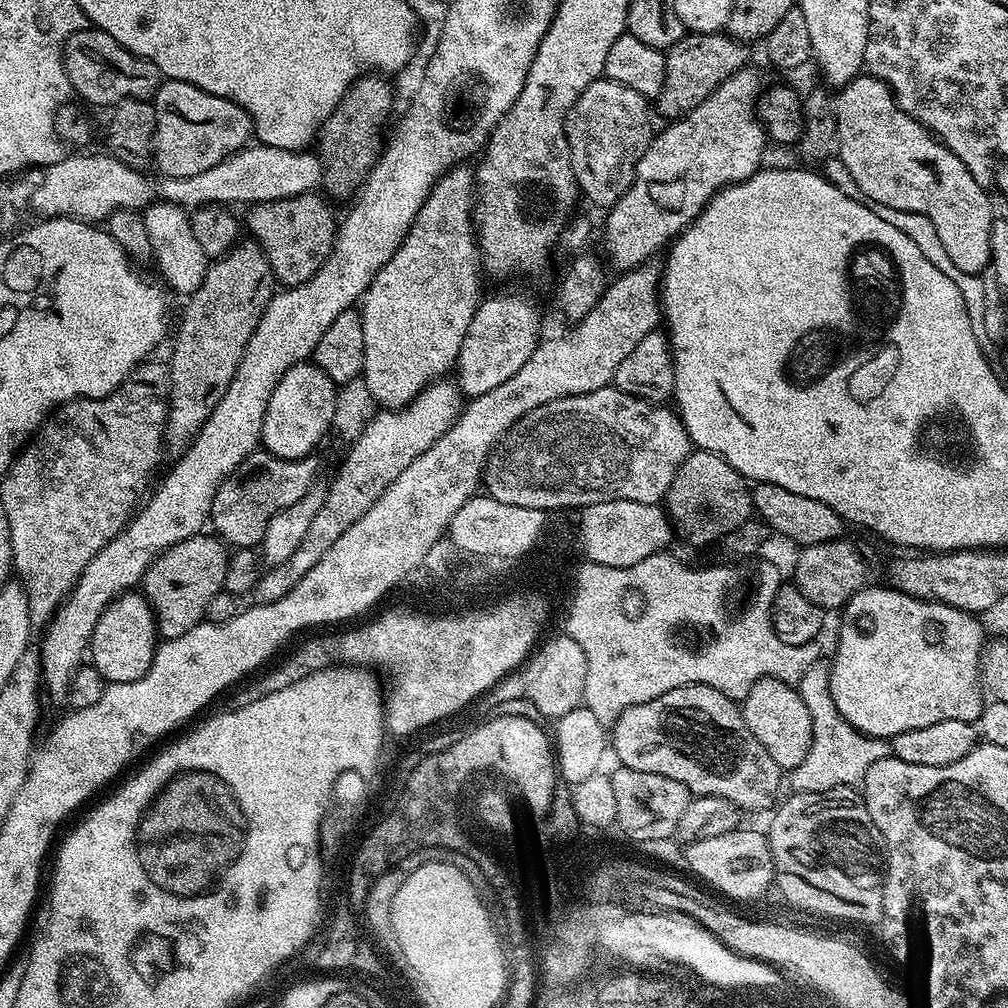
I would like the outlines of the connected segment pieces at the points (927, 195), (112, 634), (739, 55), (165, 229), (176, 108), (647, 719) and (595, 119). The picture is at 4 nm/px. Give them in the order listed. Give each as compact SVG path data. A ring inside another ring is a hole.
M861 74L854 77L851 82L845 86L845 88L839 89L838 95L834 100L834 115L836 119L838 146L840 151L838 153L838 159L844 163L846 170L850 170L850 178L858 186L858 190L862 190L864 200L871 202L872 204L881 204L882 206L890 206L894 210L899 212L913 212L914 214L925 215L930 220L930 225L934 226L934 230L938 232L939 241L942 242L943 250L946 250L946 254L950 260L962 272L969 272L973 274L980 274L984 268L989 267L992 255L990 254L990 230L992 229L992 221L994 219L994 213L992 213L992 204L988 201L985 185L980 184L974 178L974 174L970 174L970 170L962 162L962 158L958 158L958 154L951 152L944 141L937 138L929 129L924 125L919 124L914 118L910 118L910 114L906 114L898 106L895 96L892 95L892 91L888 89L888 84L882 82L877 76L870 76L867 74Z
M139 591L125 592L106 606L98 618L98 626L94 626L90 663L108 684L134 682L150 670L157 643L156 620L148 600Z
M723 31L683 36L673 48L667 49L664 57L666 78L662 90L654 98L655 111L660 111L667 118L679 118L694 110L694 106L714 94L714 90L722 86L726 78L749 63L747 48L743 41L734 40Z
M156 201L141 213L149 235L153 261L164 278L163 283L182 294L189 296L200 289L202 278L205 277L210 258L202 251L202 246L195 240L194 230L189 213L177 204Z
M165 79L156 90L154 107L156 109L156 129L152 143L154 164L157 164L160 167L159 171L166 176L190 178L194 174L202 174L202 170L210 170L210 166L218 166L218 162L239 152L254 136L252 119L246 114L246 110L242 110L242 106L218 94L210 94L190 82Z
M705 684L678 686L662 694L662 698L630 706L616 719L616 723L611 725L610 748L611 751L612 748L616 751L616 756L620 759L617 761L623 767L646 770L646 774L669 776L689 788L693 797L726 798L745 813L760 812L768 807L771 809L777 799L776 791L780 788L782 770L776 765L774 758L770 758L762 742L758 742L758 738L750 734L750 726L746 726L741 705Z
M601 78L586 86L586 90L582 90L578 102L574 102L564 120L564 133L570 146L576 186L583 199L585 196L601 210L607 210L618 202L618 198L622 198L622 194L626 194L626 190L632 184L638 162L642 154L646 154L654 135L651 115L653 116L649 97L638 94L638 90L630 90L630 86L622 86L613 80Z

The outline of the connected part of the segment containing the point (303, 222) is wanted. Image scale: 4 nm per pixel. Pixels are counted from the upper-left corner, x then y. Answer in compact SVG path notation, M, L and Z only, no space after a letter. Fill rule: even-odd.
M315 191L301 196L282 198L265 204L254 204L247 209L251 239L260 245L270 262L277 281L284 286L306 282L326 262L336 241L338 216L332 213L329 201Z

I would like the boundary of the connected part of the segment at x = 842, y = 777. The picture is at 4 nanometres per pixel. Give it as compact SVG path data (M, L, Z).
M817 661L796 685L797 692L811 716L812 741L804 761L791 769L792 792L821 792L859 785L866 770L870 770L874 762L892 755L889 741L877 740L875 736L864 736L839 714L833 695L830 694L829 670L830 666L825 661Z

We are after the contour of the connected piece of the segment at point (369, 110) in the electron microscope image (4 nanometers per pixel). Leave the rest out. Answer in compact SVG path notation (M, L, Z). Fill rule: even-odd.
M380 74L361 76L342 98L342 102L326 118L318 133L318 155L322 165L322 188L329 197L357 195L368 172L376 165L382 151L380 127L388 120L388 111L394 108L394 88Z

